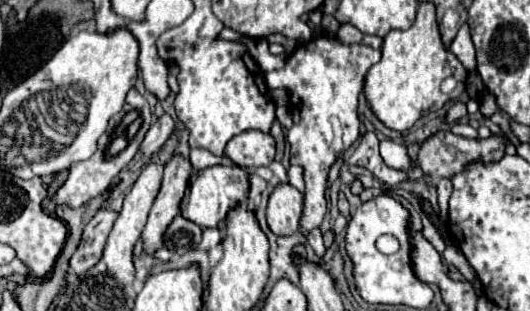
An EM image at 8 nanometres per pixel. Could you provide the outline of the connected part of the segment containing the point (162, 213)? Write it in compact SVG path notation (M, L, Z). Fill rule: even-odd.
M173 156L165 164L165 176L161 190L149 212L147 226L141 234L145 254L155 254L163 246L163 234L171 220L179 214L179 202L185 194L187 182L191 176L191 164L183 156Z

